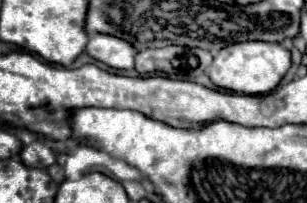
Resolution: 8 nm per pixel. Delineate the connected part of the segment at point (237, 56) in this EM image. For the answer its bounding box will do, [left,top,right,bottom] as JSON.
[205,42,291,94]

